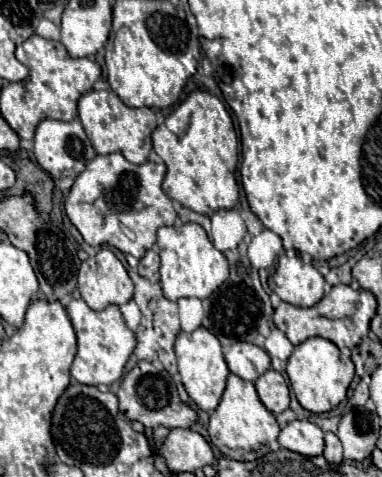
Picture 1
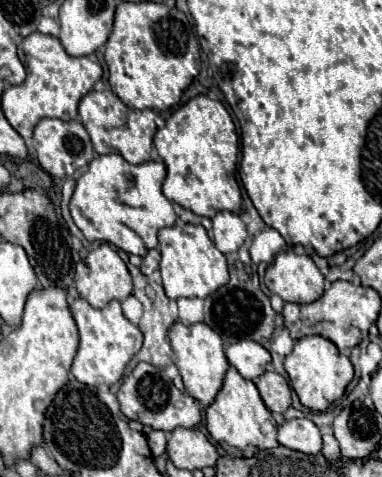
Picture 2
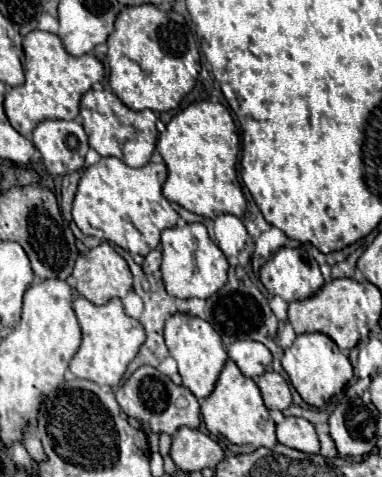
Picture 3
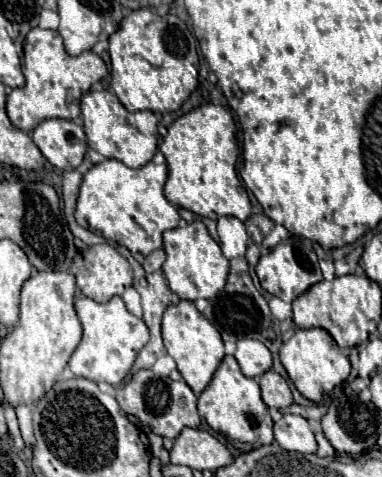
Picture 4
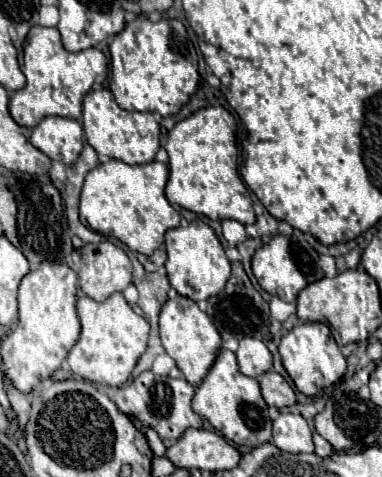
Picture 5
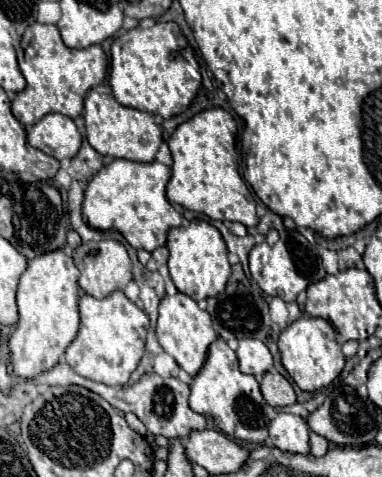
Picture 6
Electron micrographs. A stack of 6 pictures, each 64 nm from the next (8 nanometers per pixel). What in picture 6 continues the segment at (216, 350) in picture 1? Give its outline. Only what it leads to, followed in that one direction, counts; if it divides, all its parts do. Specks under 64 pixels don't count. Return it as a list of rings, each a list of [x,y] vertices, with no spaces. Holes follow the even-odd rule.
[[[176,292],[174,296],[164,296],[160,300],[160,308],[158,308],[158,324],[156,324],[156,336],[160,346],[178,362],[178,366],[182,370],[186,370],[190,376],[194,376],[204,360],[206,360],[206,352],[208,346],[216,340],[216,332],[212,328],[212,320],[210,314],[206,310],[202,310],[190,296]]]

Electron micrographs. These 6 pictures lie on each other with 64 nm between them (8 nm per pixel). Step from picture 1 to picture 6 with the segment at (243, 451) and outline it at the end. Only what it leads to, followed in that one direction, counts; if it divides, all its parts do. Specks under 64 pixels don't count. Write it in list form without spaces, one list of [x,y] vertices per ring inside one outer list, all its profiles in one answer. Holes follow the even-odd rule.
[[[216,338],[210,344],[204,366],[196,376],[192,376],[190,408],[202,416],[212,418],[214,424],[230,438],[244,442],[268,440],[268,424],[270,424],[270,418],[266,416],[268,404],[260,394],[260,386],[254,376],[240,372],[236,352],[222,338]]]

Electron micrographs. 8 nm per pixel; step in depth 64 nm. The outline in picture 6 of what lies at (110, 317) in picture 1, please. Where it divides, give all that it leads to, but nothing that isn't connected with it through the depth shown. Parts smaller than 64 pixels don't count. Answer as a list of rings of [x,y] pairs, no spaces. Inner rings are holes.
[[[112,292],[110,296],[98,300],[84,294],[80,298],[80,330],[76,338],[66,348],[64,360],[72,370],[94,382],[108,386],[122,386],[128,382],[130,374],[136,370],[148,332],[148,316],[142,308],[130,302],[124,292]]]

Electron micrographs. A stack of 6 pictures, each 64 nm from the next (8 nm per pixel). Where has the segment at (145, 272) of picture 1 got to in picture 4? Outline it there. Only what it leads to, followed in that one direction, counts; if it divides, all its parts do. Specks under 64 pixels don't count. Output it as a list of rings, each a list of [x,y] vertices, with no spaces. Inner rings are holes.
[[[154,250],[150,256],[146,256],[146,260],[144,260],[144,270],[146,270],[146,272],[158,272],[158,270],[162,268],[164,260],[166,260],[164,250]]]

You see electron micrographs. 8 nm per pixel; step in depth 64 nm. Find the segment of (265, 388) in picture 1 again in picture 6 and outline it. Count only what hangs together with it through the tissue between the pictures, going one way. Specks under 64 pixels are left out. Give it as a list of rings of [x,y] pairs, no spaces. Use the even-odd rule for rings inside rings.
[[[268,370],[264,374],[264,378],[260,382],[260,390],[262,390],[264,400],[274,408],[288,406],[288,404],[296,402],[296,394],[294,394],[292,384],[276,370]]]

